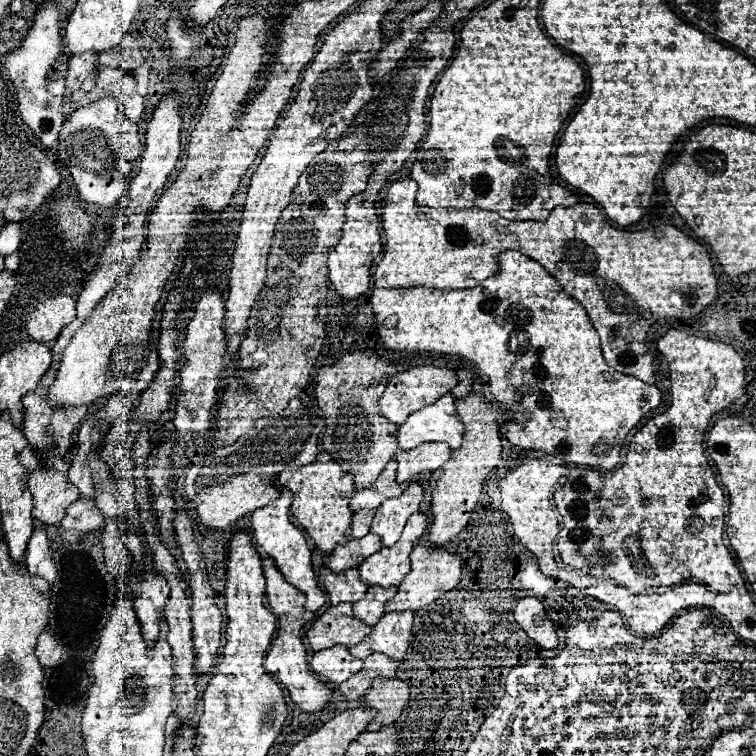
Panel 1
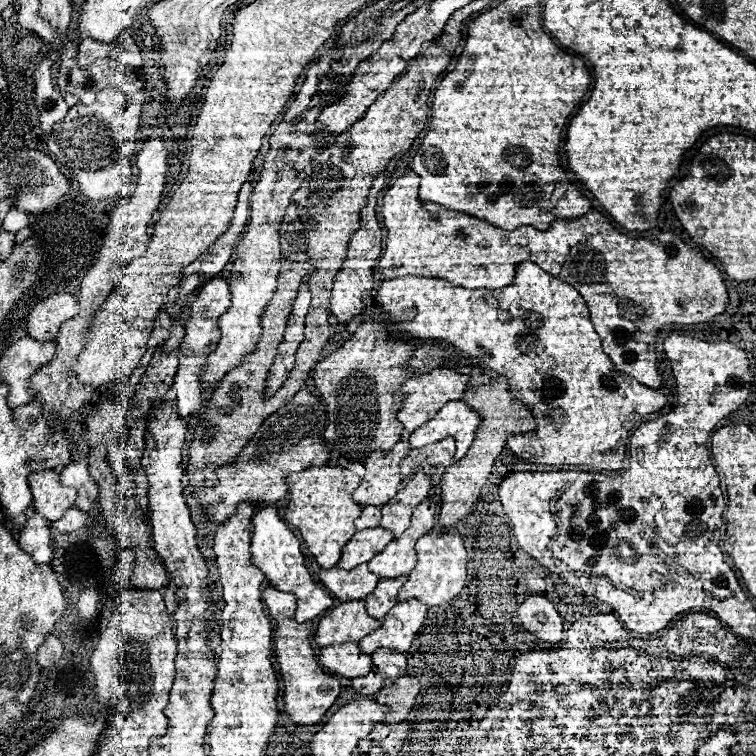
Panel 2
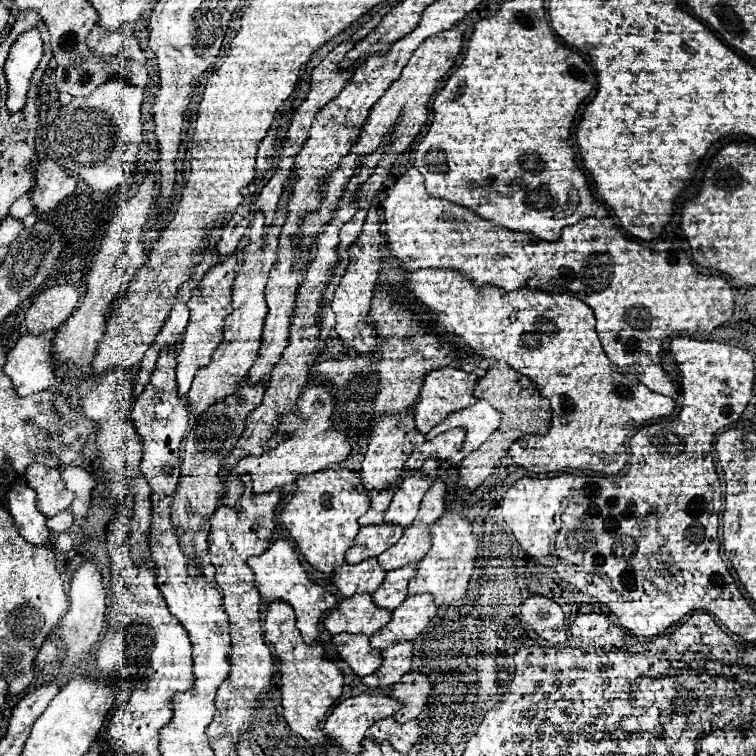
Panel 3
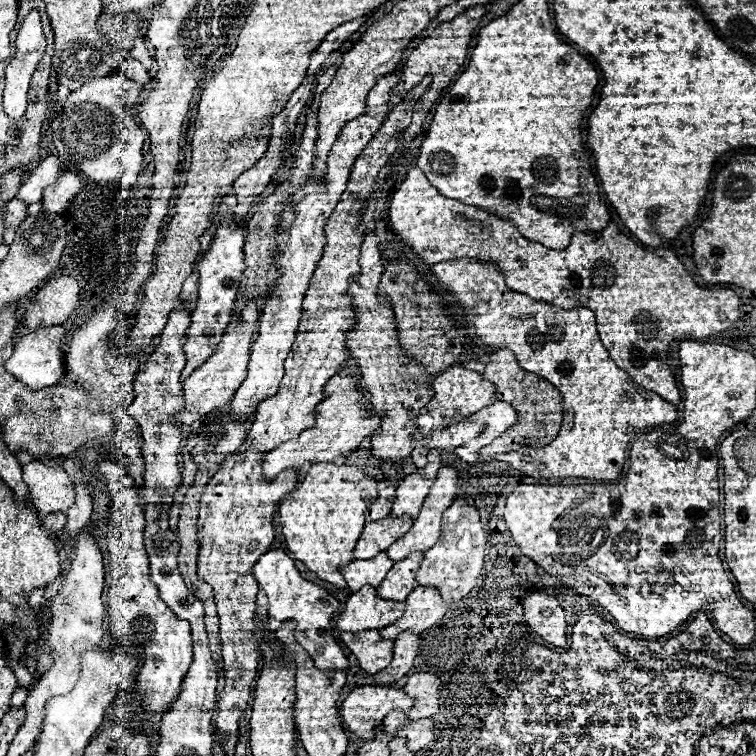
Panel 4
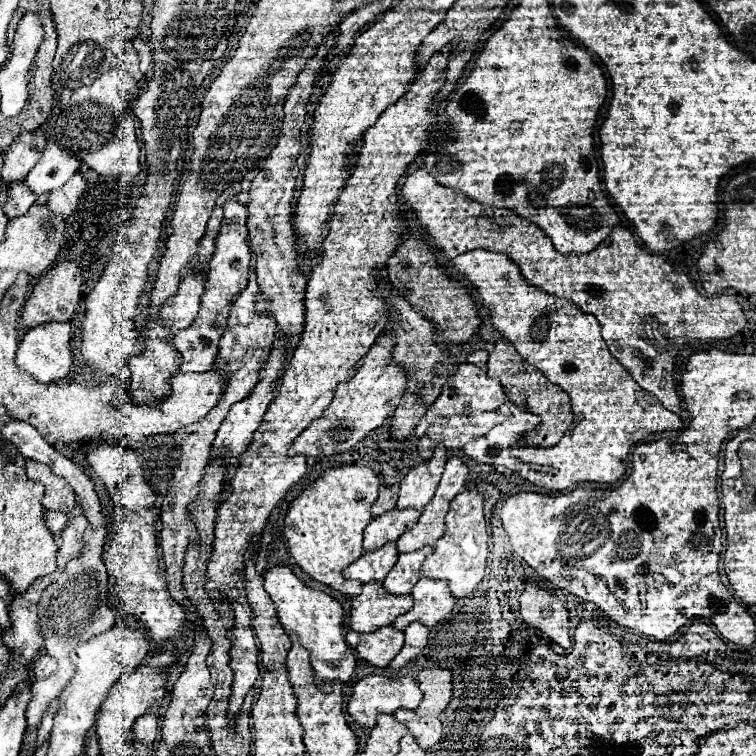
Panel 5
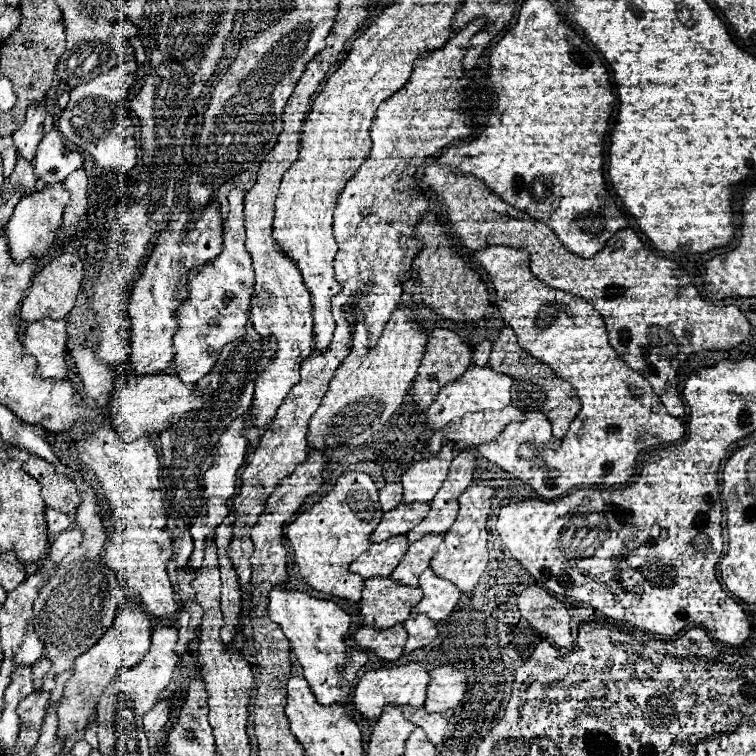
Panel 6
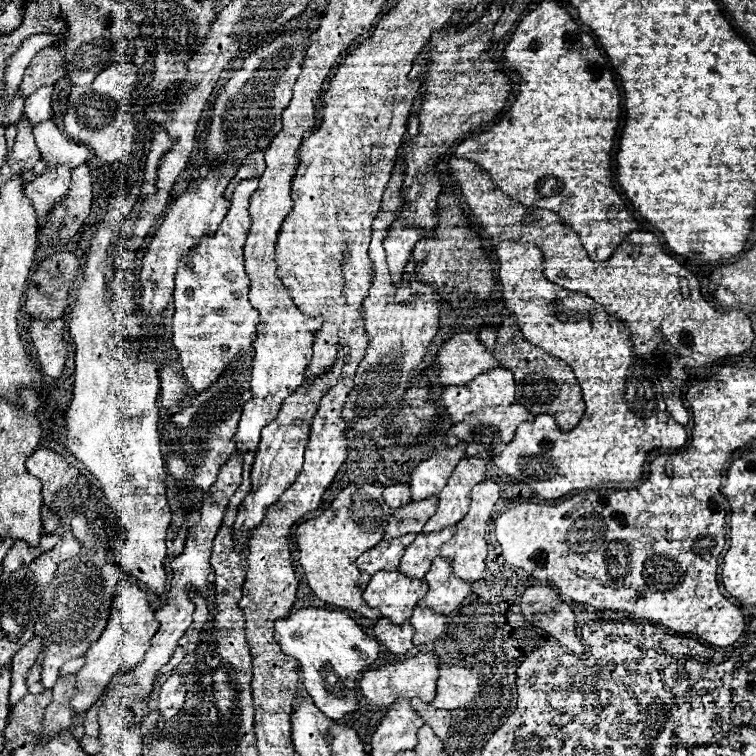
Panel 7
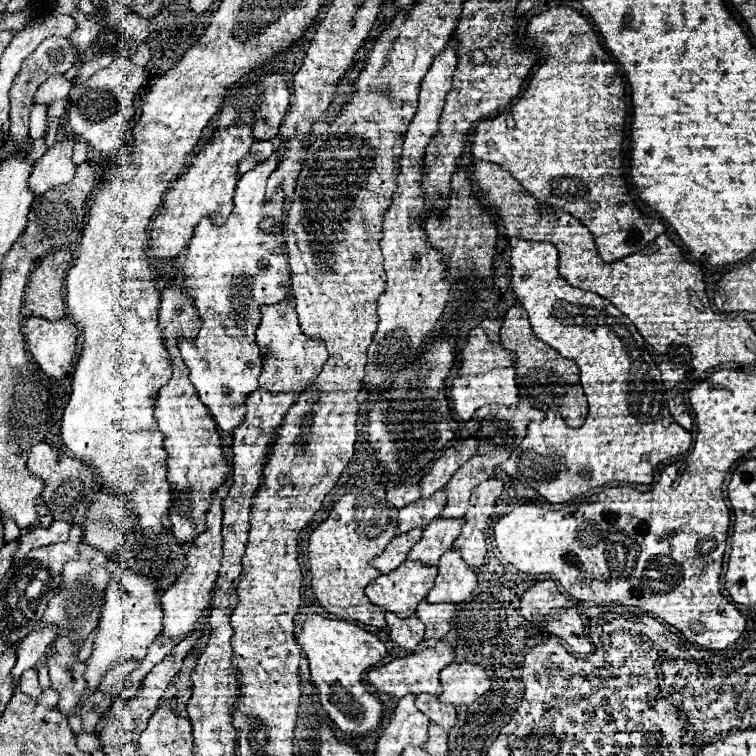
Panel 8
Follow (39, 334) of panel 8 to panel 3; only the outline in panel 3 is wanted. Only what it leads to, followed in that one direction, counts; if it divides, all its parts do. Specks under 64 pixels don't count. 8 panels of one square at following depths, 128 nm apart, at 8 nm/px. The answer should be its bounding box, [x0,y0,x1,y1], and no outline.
[4,332,56,396]

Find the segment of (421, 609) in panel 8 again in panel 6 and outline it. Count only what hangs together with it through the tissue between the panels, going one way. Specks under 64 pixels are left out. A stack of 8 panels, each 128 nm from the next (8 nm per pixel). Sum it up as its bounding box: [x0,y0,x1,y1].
[404,614,436,654]

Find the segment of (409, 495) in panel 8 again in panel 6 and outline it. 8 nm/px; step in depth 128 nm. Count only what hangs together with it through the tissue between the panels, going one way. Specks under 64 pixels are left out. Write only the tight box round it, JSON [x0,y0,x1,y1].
[380,482,402,512]

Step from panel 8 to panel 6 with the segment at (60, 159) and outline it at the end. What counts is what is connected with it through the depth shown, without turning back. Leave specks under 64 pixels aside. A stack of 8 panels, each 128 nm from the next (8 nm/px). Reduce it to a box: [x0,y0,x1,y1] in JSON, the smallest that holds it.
[6,184,68,262]

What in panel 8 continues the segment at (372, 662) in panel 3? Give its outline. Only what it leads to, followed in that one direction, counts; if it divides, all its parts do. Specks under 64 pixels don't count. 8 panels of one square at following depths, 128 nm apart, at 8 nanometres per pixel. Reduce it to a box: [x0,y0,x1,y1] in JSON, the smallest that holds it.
[386,612,424,650]

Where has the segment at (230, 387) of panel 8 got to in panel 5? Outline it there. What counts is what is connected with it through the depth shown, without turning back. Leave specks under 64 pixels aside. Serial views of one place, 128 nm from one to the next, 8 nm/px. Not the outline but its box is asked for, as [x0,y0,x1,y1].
[174,198,250,372]

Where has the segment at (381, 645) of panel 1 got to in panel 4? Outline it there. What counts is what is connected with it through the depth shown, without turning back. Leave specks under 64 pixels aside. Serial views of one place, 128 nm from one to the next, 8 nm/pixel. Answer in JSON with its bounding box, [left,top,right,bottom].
[380,586,448,640]

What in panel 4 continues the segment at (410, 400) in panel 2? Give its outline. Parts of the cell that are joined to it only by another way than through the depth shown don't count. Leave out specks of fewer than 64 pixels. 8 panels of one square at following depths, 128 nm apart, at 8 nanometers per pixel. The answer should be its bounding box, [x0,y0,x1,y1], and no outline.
[420,366,496,426]

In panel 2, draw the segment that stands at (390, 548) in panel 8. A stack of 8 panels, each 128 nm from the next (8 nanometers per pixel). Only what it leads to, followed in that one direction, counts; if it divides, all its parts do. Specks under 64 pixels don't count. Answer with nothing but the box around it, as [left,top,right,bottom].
[320,564,378,600]

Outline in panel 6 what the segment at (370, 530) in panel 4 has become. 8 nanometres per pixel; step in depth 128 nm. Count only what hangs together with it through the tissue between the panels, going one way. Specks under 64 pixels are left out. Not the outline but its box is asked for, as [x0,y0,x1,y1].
[370,502,430,542]

